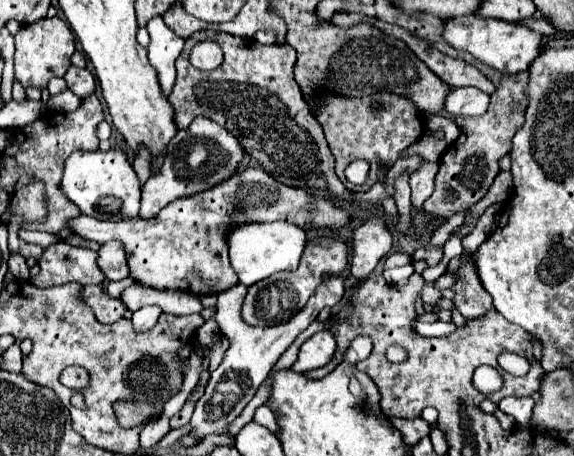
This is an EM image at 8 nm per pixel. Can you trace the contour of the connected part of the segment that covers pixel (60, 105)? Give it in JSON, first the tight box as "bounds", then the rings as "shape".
{"bounds":[47,90,81,112],"shape":[[[65,90],[57,96],[51,96],[47,106],[51,110],[57,110],[57,112],[75,112],[79,106],[81,106],[81,98],[75,96],[71,90]]]}

